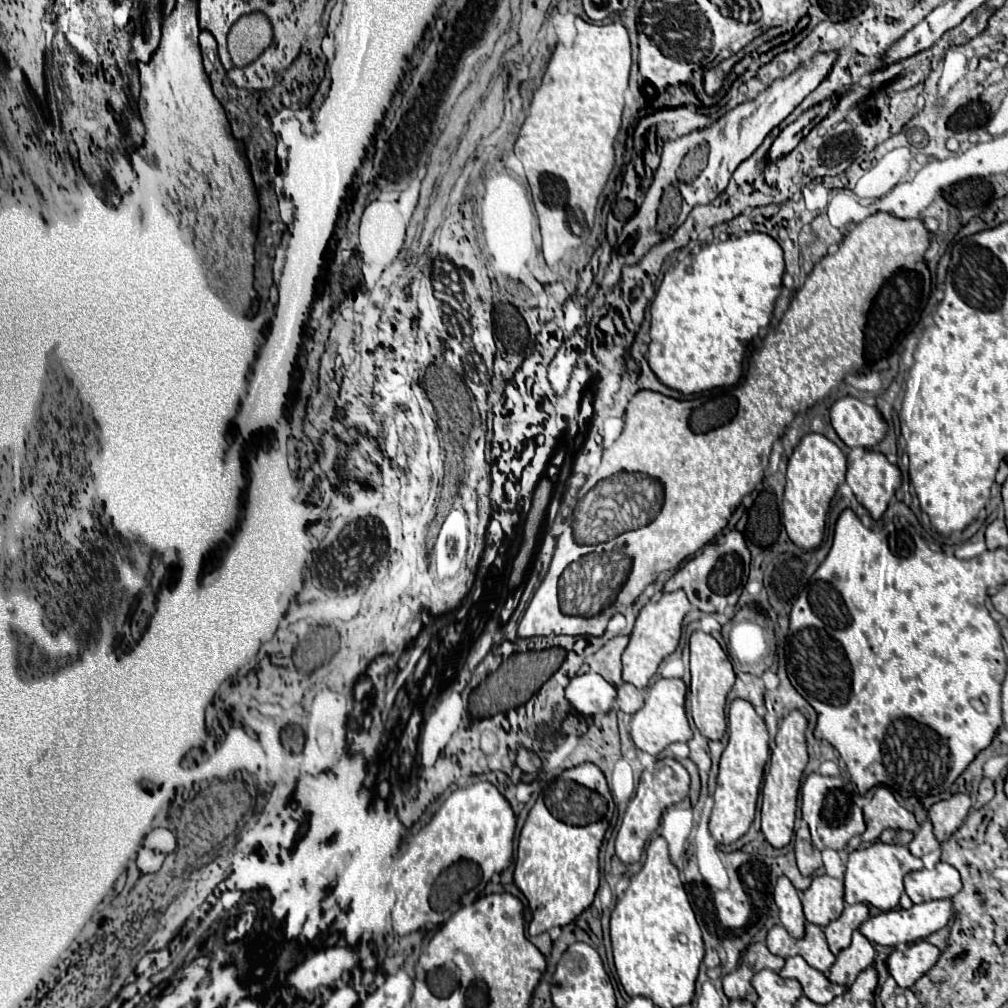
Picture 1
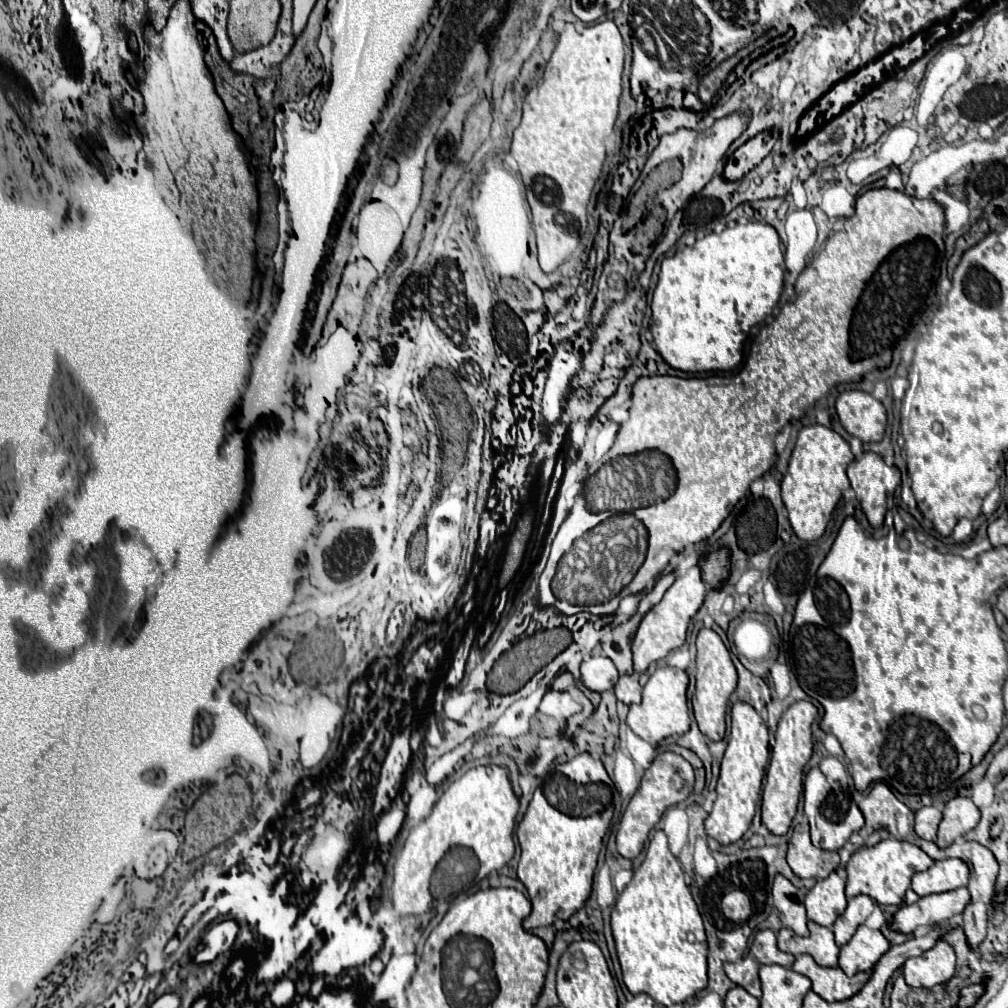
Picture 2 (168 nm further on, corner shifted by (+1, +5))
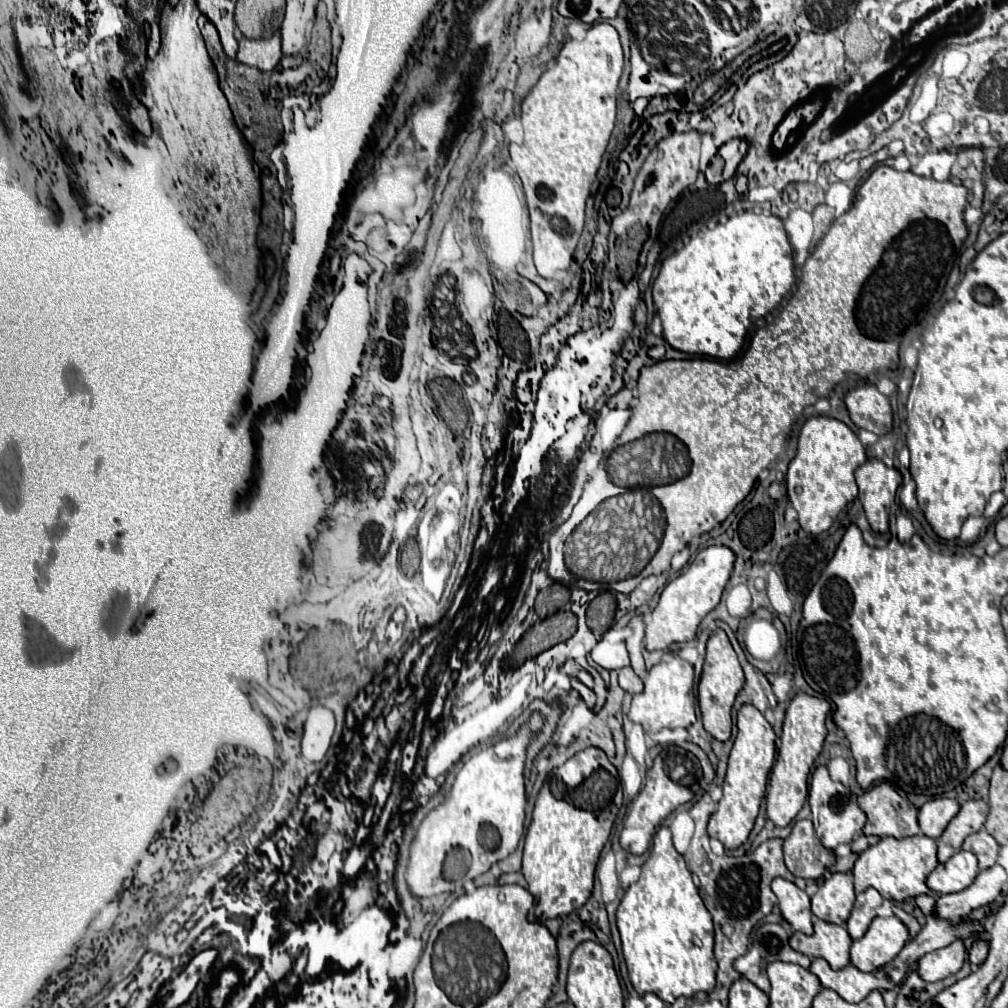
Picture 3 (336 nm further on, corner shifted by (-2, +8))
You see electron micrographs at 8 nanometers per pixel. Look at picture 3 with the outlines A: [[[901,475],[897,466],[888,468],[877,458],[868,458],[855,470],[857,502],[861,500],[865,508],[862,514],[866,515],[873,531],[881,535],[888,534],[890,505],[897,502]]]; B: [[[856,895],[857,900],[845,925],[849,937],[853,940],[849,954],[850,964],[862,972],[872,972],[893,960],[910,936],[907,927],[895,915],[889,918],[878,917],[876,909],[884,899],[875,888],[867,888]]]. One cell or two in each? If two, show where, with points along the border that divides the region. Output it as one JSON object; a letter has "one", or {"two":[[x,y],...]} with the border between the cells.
{"A":"one","B":{"two":[[877,917],[870,922],[860,937],[853,940]]}}

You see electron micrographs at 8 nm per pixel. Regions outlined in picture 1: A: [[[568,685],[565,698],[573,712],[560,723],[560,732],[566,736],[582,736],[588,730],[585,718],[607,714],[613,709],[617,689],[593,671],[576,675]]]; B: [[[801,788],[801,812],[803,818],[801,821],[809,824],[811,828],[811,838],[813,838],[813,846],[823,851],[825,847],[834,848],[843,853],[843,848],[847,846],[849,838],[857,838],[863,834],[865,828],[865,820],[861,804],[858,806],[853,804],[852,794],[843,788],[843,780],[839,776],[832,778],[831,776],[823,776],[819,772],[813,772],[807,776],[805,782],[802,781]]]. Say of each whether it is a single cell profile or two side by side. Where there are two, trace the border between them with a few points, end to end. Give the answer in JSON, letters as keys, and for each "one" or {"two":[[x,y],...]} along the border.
{"A":"one","B":"one"}

